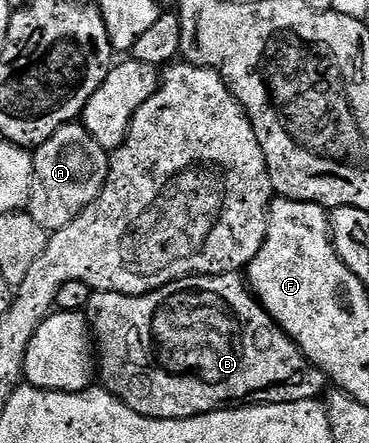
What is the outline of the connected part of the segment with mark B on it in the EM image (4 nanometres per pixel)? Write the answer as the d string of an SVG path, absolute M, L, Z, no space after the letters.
M240 272L184 277L143 295L90 292L87 318L95 342L100 384L131 407L131 411L150 417L152 421L178 421L220 409L320 398L320 393L326 392L326 375L303 356L293 339L276 327L256 329L241 321L240 315L233 310L256 310L258 305Z

